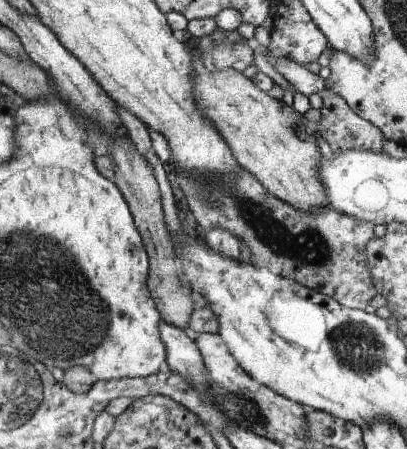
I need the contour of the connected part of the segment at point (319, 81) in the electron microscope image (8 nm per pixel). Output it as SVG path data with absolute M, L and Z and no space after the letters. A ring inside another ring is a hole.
M269 52L267 57L272 66L285 77L285 80L295 88L296 92L311 96L326 88L326 79L319 73L311 72L304 65L286 59L275 61Z

